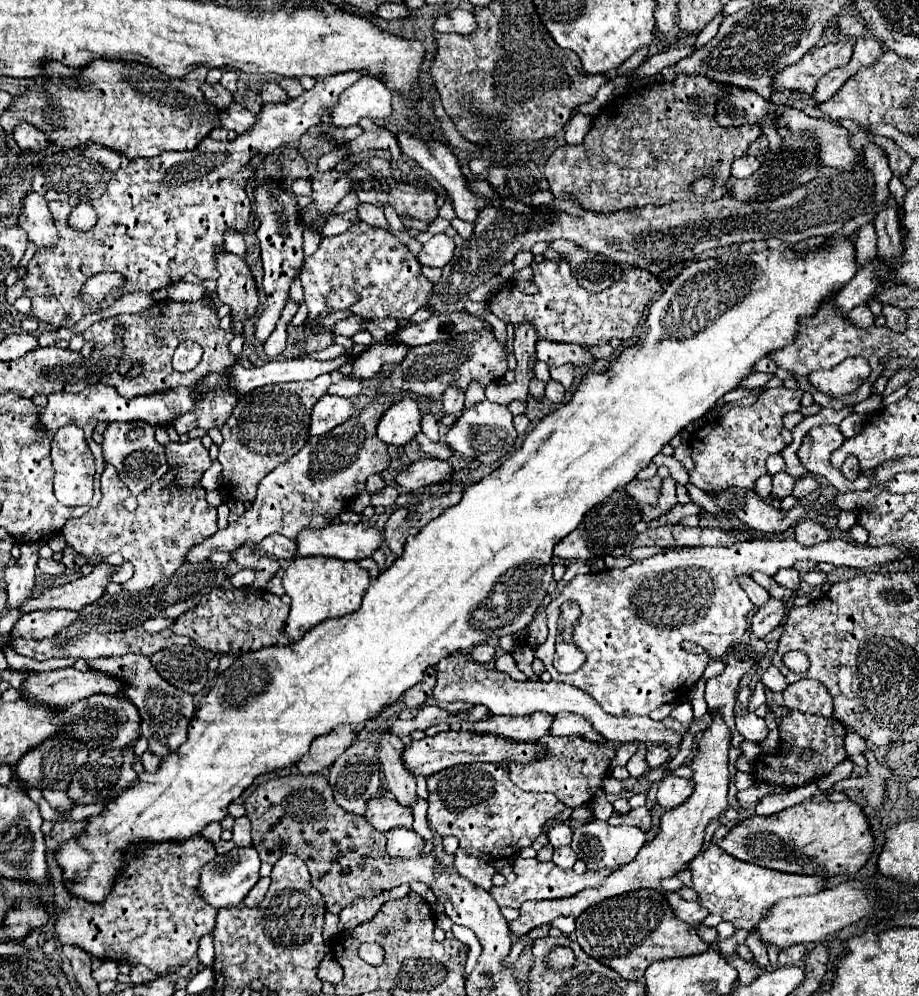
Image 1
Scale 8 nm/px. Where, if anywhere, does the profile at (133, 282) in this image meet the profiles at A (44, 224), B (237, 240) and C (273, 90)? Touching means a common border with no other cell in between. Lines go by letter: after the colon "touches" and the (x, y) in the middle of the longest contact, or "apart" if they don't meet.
A: touches (54, 225)
B: touches (225, 235)
C: touches (277, 101)

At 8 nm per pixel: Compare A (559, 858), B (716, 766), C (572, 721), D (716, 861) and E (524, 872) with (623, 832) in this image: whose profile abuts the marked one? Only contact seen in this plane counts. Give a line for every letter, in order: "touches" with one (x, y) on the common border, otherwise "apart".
A: touches (574, 851)
B: touches (634, 858)
C: apart
D: apart
E: touches (602, 869)

